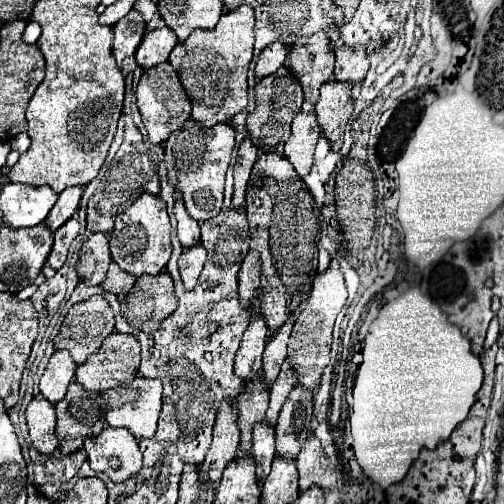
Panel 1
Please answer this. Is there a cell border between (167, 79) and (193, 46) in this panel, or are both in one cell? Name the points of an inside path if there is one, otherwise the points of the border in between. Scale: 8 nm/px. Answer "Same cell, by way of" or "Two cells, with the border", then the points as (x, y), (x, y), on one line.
Two cells, with the border (168, 62), (176, 70), (182, 87), (191, 101), (191, 118)

